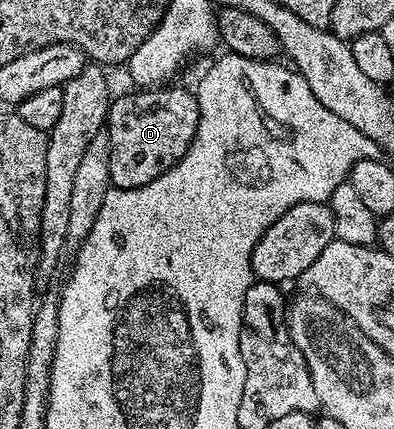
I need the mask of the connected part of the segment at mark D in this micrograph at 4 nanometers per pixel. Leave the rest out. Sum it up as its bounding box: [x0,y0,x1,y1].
[106,87,198,189]

